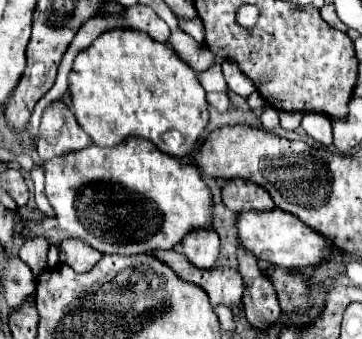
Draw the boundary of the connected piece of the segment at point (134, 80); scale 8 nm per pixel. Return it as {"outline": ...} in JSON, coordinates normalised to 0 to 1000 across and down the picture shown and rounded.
{"outline":[[[367,86],[290,91],[240,145],[218,150],[191,215],[191,304],[213,363],[273,434],[312,434],[345,416],[345,404],[373,398],[428,422],[439,445],[500,469],[539,440],[561,381],[577,363],[566,263],[522,192],[511,192],[456,127],[423,121],[406,97]]]}

